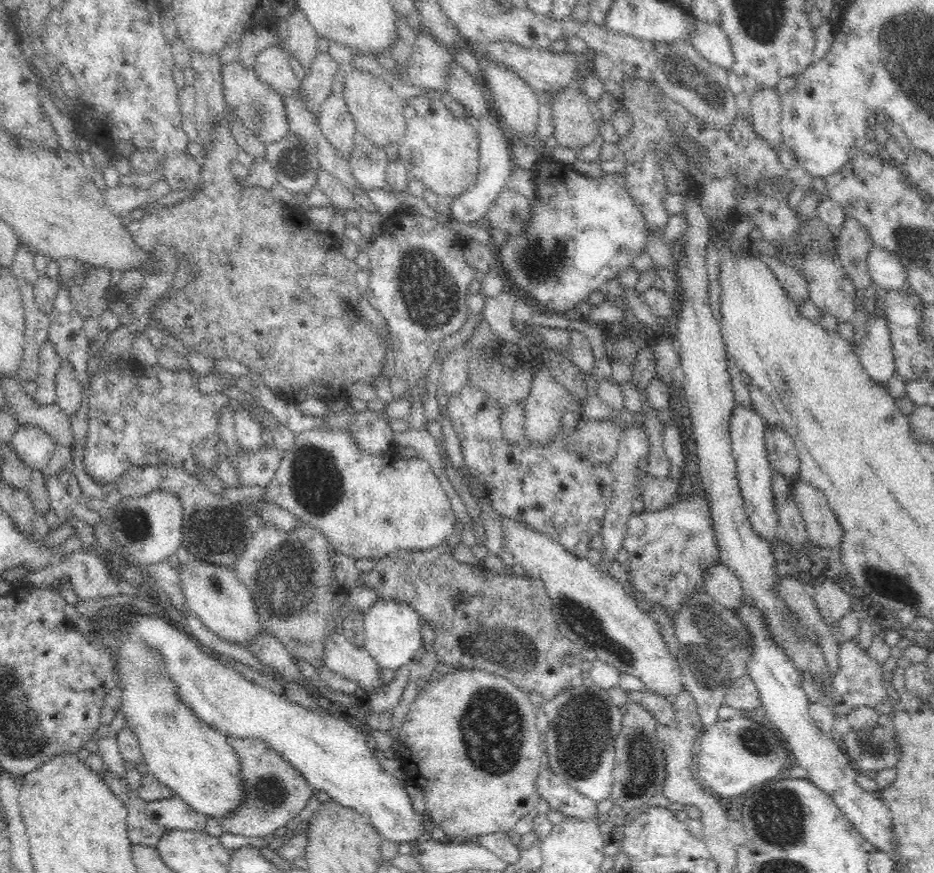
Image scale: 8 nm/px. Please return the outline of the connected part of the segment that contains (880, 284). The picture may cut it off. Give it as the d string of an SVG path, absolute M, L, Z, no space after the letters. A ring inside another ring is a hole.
M872 247L868 256L868 269L876 288L887 292L907 286L908 271L896 254L881 248Z

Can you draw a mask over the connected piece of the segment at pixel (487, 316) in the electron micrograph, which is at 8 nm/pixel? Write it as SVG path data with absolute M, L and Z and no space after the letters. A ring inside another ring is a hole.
M506 286L497 297L485 302L482 312L483 319L488 322L492 332L501 340L516 340L518 338L518 334L514 332L514 322L512 322L517 296L512 292Z

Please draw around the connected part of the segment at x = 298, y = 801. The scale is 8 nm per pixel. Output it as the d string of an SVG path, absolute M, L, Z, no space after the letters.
M228 735L226 738L238 757L238 769L240 769L240 779L242 779L242 784L240 784L242 802L234 810L230 810L228 814L218 819L222 834L264 839L265 836L272 836L276 830L286 826L289 822L296 822L312 798L312 787L302 773L262 739Z

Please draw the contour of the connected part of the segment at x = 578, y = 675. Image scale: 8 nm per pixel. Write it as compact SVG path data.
M449 541L444 544L436 545L434 548L421 551L398 551L392 553L390 556L382 559L378 562L378 566L365 575L360 573L355 582L357 588L370 588L375 591L375 594L379 596L379 600L394 600L399 604L408 604L413 610L420 616L426 623L430 623L434 632L434 644L432 649L435 652L436 663L440 663L446 666L452 666L456 670L482 670L495 676L500 676L510 683L515 684L518 688L522 689L526 694L537 694L542 698L542 702L551 701L553 698L560 697L569 698L570 694L578 690L583 690L587 686L582 678L584 669L586 668L586 662L583 659L583 648L571 642L568 638L565 638L560 632L555 618L551 612L551 601L545 590L544 583L538 579L532 579L528 576L518 577L511 574L509 571L502 572L500 574L491 573L483 564L479 562L475 565L468 563L460 563L454 559L451 549L455 541Z

